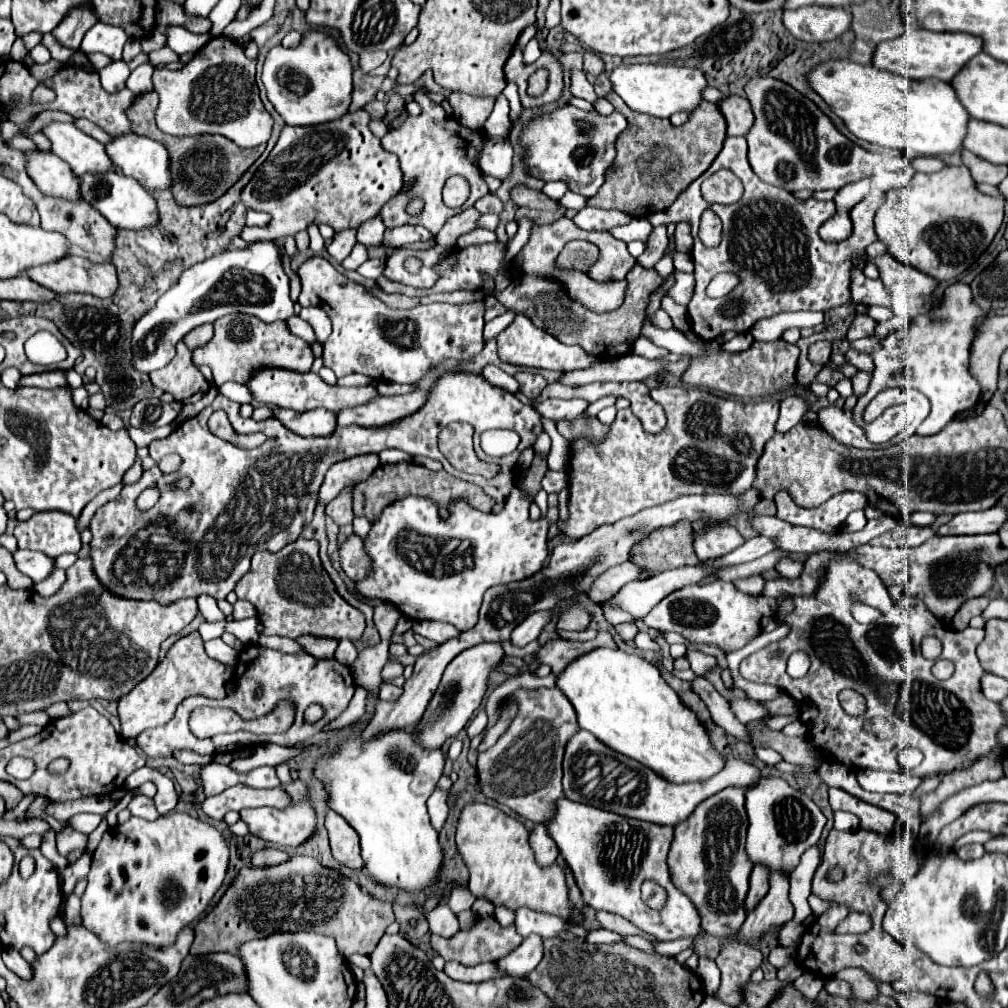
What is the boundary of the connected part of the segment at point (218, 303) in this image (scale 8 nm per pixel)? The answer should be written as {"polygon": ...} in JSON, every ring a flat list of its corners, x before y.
{"polygon":[[256,242,246,250,220,252,188,268,178,284,170,288,156,306,146,312,134,326,132,334,132,368,150,374,164,368,176,356,176,344,196,326,214,322,224,314,252,314,262,322,286,320,294,314,290,300,288,276,282,270,280,252,272,242]]}

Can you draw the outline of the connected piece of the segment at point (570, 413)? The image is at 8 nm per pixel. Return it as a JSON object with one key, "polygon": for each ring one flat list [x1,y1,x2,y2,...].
{"polygon":[[550,398,546,402,542,402,540,406,536,406,536,410,550,418,550,420,564,420,564,418,574,418,574,414,578,412,584,412,586,408,590,406,588,400,578,400,578,398,572,398,572,400,556,400,556,398]]}

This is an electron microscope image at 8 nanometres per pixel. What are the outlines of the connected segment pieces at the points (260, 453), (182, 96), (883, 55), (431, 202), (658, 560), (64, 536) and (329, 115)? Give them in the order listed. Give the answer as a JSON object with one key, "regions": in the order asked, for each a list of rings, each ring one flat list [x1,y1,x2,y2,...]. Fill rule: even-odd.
{"regions":[[[444,372,438,376,428,392,426,404,398,422,378,428,338,426,334,434,326,438,302,438,282,426,276,418,268,418,264,422,242,418,238,404,218,394,216,400,198,416,182,422,168,438,154,440,148,446,150,456,156,462,166,454,180,452,182,466,176,474,164,474,158,466,152,466,138,482,124,486,114,502,104,504,94,514,90,522,92,570,110,594,128,600,154,600,168,606,182,598,198,598,204,592,220,600,226,598,238,580,250,570,250,558,254,552,262,548,278,552,284,544,294,542,310,524,318,488,332,464,360,454,378,454,384,448,398,448,408,454,422,454,440,460,446,472,480,484,488,496,496,502,504,502,512,490,512,468,520,452,534,444,534,436,538,438,540,432,540,414,534,408,522,404,516,394,494,386,484,376,472,372],[218,408,226,410,236,432,262,432,266,434,266,442,256,450,240,450,230,442,216,438,208,430,206,422,208,414],[450,422,468,422,474,426,476,456,500,466,496,478,486,480,448,468,448,460,438,450,438,432],[490,428,514,430,520,436,518,448,504,458,486,456,480,448,480,434],[180,476,188,476,192,480,190,490,178,492,170,488,170,482],[150,486,160,490,160,500,150,510,138,510,136,498],[108,532,114,536,104,540]],[[224,36,210,40,182,70,154,70,154,90,160,96,156,126,172,136,222,134,242,148,266,144,274,120,260,100,254,74,256,60,248,60,242,46]],[[906,30,894,40,880,42,872,56,872,66,880,70,888,70,892,74,920,80,920,78,938,78,942,82,950,82,956,72,978,52,982,52,982,40,970,34,952,34,952,32,930,32,930,30]],[[420,88,414,94,414,100,420,104,422,114,420,116,408,116,400,128,396,130,388,130,388,134,382,138,382,146,384,150,396,154,400,158,400,168,404,172,404,182,410,182,410,188,406,192,400,192,398,196,392,196,392,200,388,200,382,206,382,218,384,224,388,228,396,228,402,224,414,224,414,226,424,226,430,232,438,232,448,218,460,214,462,210,474,206,474,202,478,198,482,198,484,194,488,194,488,184,482,178,482,170,480,170,480,154,482,154,482,146,484,146,484,132,482,130,472,130,470,134,470,144,454,130,454,118,450,118,446,114,446,110,438,104,432,102,428,98,428,90],[466,148,470,148,470,154,466,152],[454,174,470,174,470,198,464,206,460,208,448,208,442,202,442,188,444,182,454,176],[420,196,424,200,424,212,420,216,408,216,404,212,404,206,408,204,410,198]],[[678,522,676,526,670,526,670,528,658,528,650,536,646,536,642,542,634,544,630,550,630,562,634,562,636,566,640,566,646,572,646,576,642,576,640,580,648,578,648,574,652,574,652,572,666,572,666,570,682,568,686,564,696,564,698,558,694,556,690,534,692,534,690,522]],[[58,510,36,512,30,520,18,522,14,528,18,548,38,550,50,558,72,552,76,554,82,546,76,520]],[[308,30,296,48,274,46,268,52,262,82,266,86,268,100,288,126,322,124,348,112,352,94,352,62,330,34]]]}

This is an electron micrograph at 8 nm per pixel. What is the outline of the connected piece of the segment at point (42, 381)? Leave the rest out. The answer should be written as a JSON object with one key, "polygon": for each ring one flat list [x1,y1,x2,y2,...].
{"polygon":[[54,370,54,372,44,372,44,374,22,376,16,388,24,388,24,386,38,386,38,388,56,390,56,388,64,388,64,386,68,386,68,382,66,382,66,374,64,374,64,372]]}

